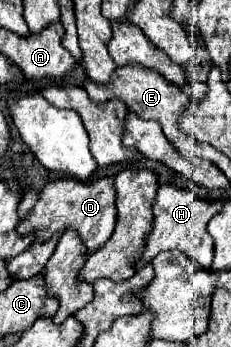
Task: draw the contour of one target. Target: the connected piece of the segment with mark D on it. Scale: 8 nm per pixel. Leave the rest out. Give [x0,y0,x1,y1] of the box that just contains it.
[16,178,116,254]

